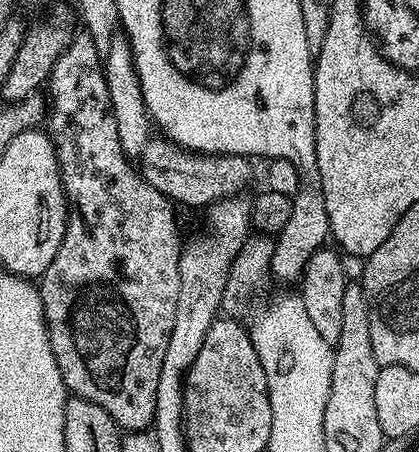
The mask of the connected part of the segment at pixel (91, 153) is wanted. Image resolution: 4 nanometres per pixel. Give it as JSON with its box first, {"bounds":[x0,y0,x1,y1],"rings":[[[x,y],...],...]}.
{"bounds":[39,33,183,432],"rings":[[[84,33],[74,34],[65,46],[64,53],[55,61],[53,72],[47,80],[48,98],[51,106],[47,111],[47,134],[53,141],[55,163],[59,168],[61,187],[65,190],[65,202],[71,205],[67,211],[65,236],[59,245],[59,253],[51,265],[47,265],[45,274],[40,276],[39,290],[41,304],[45,310],[45,327],[49,331],[49,344],[55,353],[55,361],[59,365],[59,373],[65,382],[66,392],[72,393],[78,399],[95,401],[99,409],[107,409],[107,413],[117,422],[118,428],[126,432],[146,430],[153,422],[155,413],[156,390],[163,359],[167,356],[167,343],[171,338],[175,324],[175,305],[179,290],[179,261],[183,240],[181,231],[177,228],[175,204],[158,189],[149,185],[142,172],[133,168],[130,156],[123,153],[123,145],[119,145],[119,129],[115,126],[115,113],[111,109],[111,97],[107,93],[107,81],[103,66],[102,52],[98,51],[95,41]]]}

